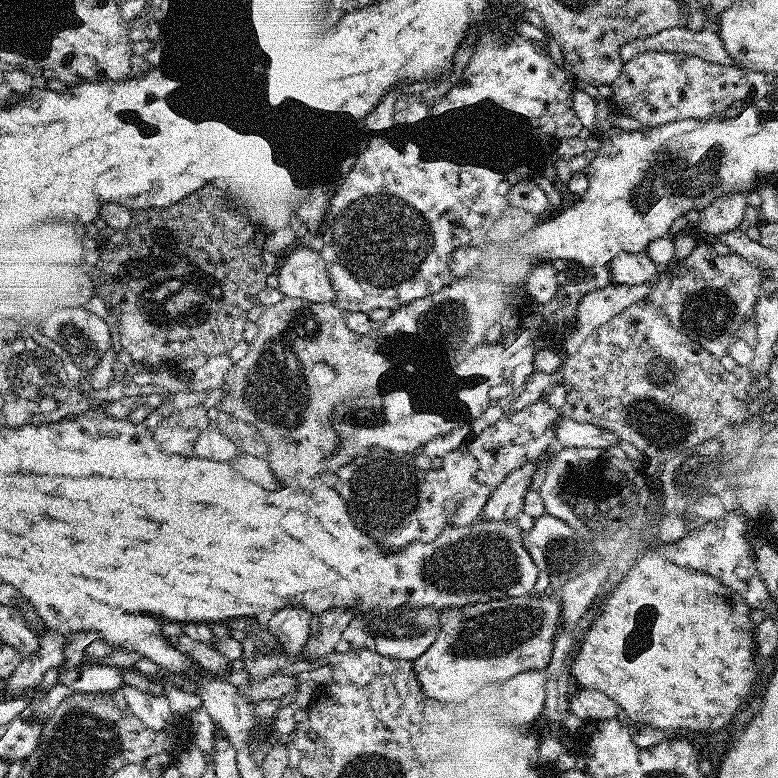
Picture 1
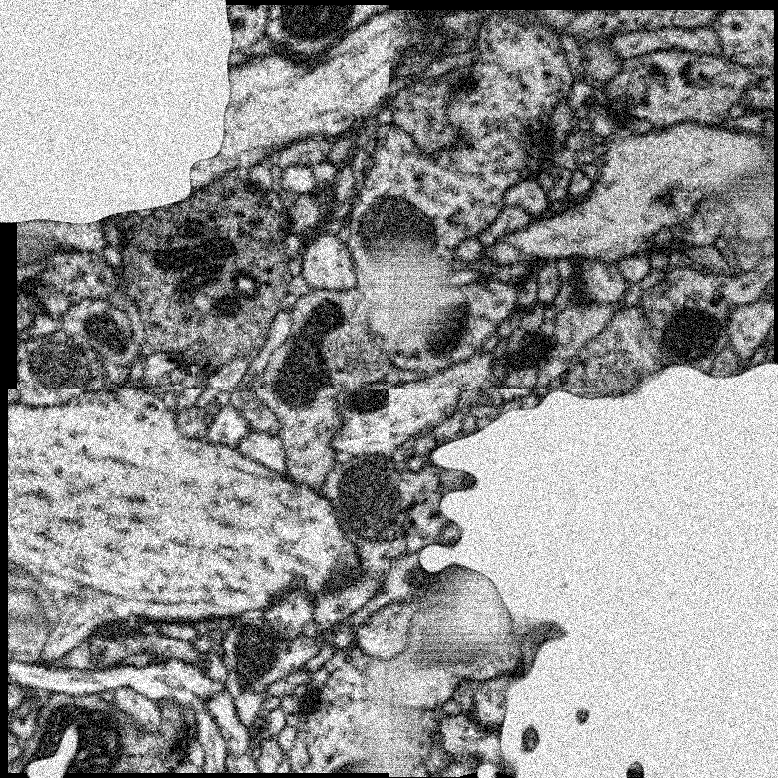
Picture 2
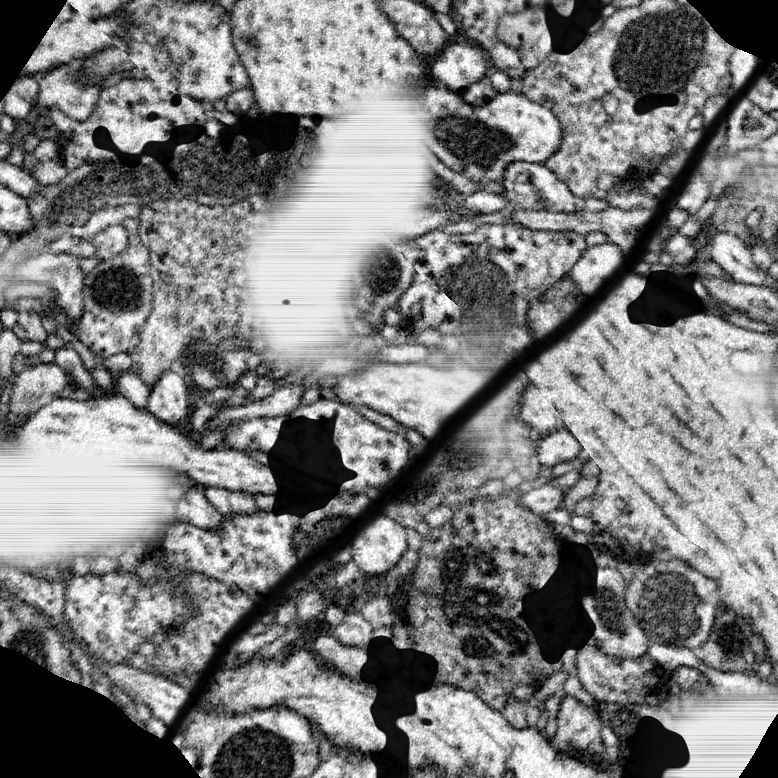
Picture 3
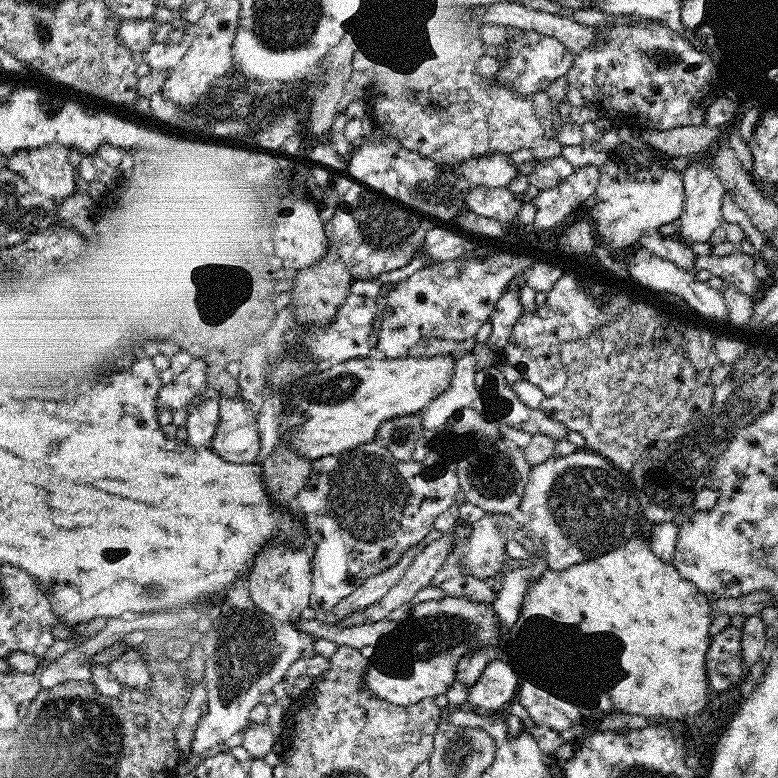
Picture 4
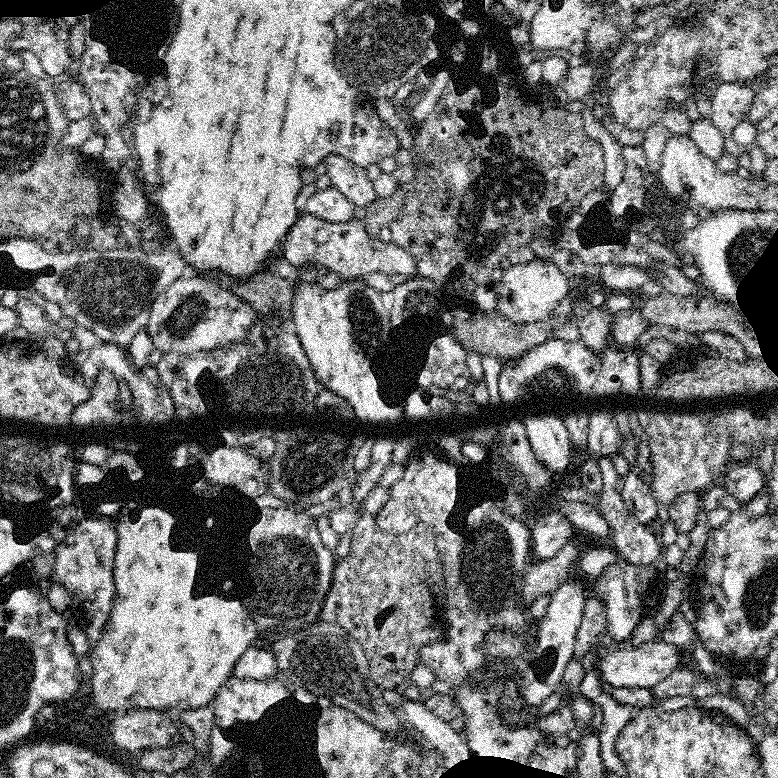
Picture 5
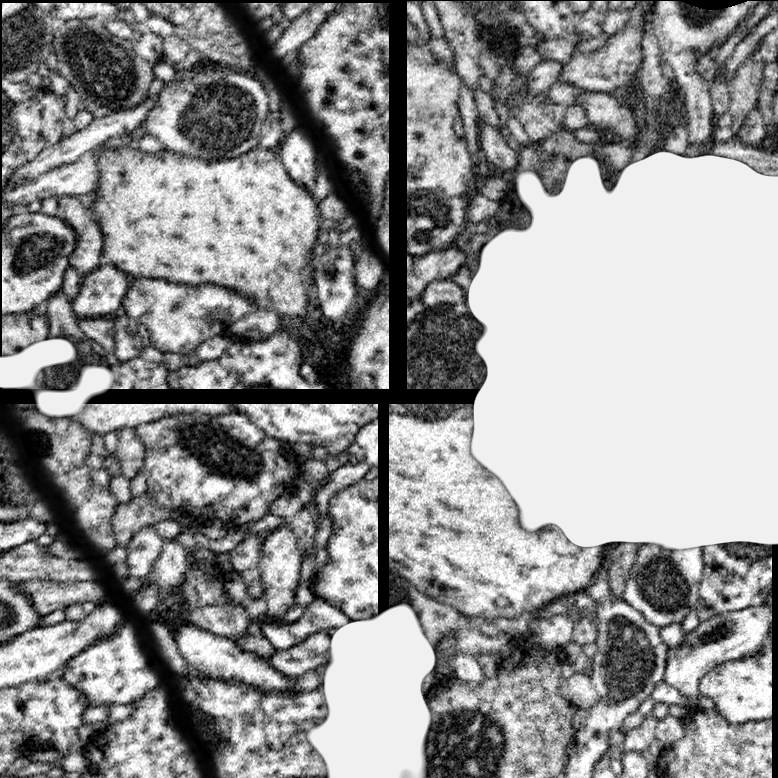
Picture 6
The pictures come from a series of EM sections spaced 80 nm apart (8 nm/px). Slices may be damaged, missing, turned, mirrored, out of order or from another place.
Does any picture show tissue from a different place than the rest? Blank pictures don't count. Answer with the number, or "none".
none

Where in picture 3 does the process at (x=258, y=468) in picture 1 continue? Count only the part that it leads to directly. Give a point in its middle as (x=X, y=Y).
(x=541, y=414)

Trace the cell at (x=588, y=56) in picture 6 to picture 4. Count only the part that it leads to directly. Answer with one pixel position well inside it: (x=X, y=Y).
(x=209, y=55)

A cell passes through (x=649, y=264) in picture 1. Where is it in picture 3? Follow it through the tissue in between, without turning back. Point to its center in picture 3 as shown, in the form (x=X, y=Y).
(x=168, y=400)

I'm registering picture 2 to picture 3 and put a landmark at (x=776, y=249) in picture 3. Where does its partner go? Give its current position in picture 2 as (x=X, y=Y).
(x=116, y=708)

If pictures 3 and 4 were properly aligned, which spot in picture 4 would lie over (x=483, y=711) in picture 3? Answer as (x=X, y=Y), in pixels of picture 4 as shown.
(x=144, y=151)

